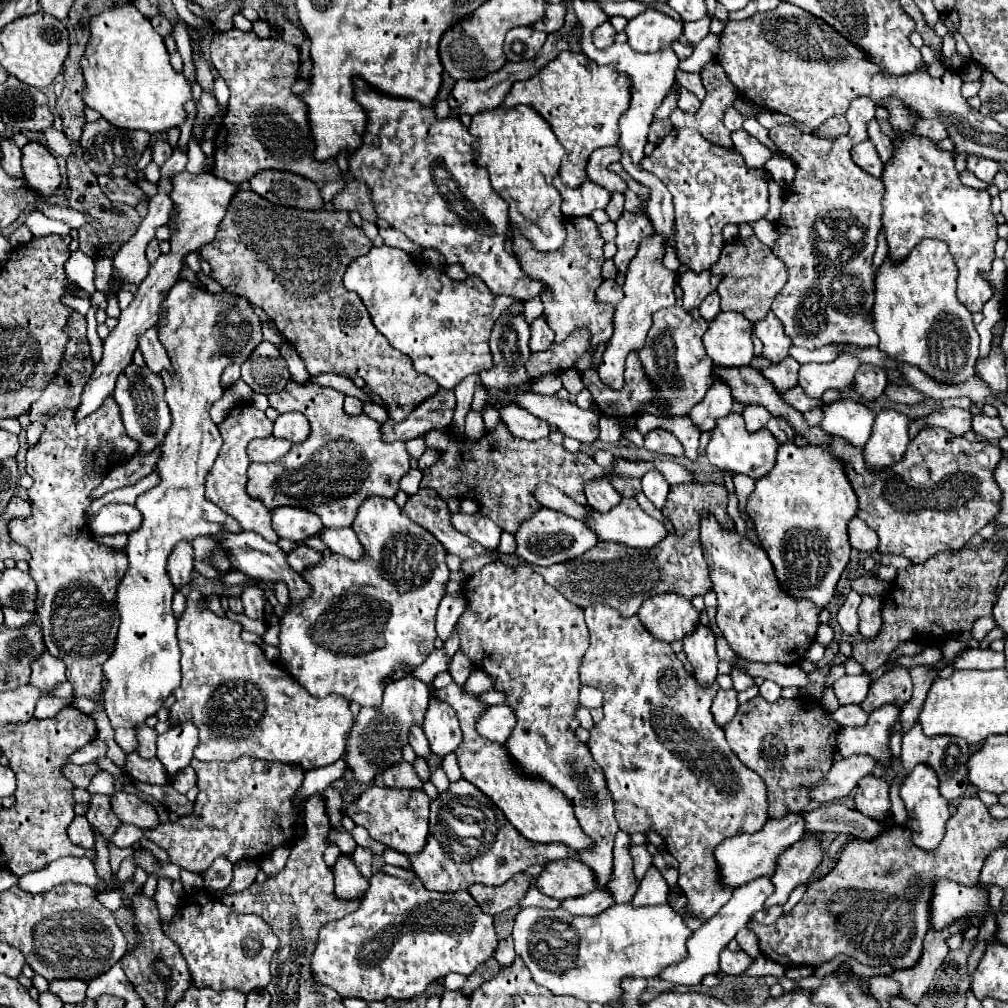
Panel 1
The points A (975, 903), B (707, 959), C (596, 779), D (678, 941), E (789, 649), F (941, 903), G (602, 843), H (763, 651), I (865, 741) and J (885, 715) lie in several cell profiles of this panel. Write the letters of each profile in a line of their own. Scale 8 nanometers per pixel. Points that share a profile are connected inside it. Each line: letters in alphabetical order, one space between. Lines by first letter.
A F
B
C G
D
E H
I J

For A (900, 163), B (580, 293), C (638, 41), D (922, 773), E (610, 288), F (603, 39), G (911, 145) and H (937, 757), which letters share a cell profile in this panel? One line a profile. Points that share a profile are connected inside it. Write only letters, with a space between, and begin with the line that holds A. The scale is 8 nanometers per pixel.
A G
B
C
D
E
F
H

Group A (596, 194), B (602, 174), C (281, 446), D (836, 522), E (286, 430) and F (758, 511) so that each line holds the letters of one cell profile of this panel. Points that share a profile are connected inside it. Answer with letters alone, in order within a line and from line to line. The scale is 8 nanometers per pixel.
A
B
C
D F
E

